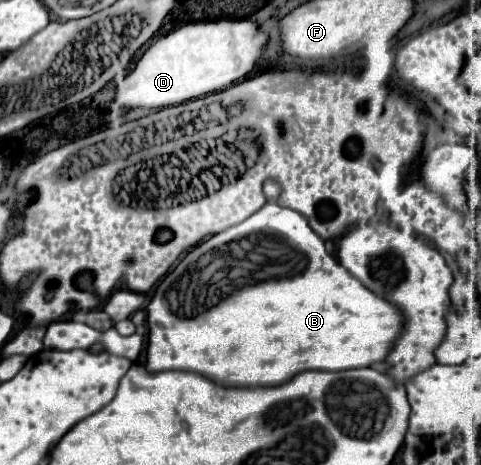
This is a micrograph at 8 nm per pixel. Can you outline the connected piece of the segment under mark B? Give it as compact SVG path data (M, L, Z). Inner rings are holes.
M265 182L263 186L265 194L267 194L267 204L257 210L253 216L249 216L245 222L237 224L237 226L231 226L227 228L225 232L219 232L215 236L211 236L209 240L205 240L203 244L199 244L195 250L191 250L165 278L163 282L155 288L155 296L151 300L151 304L147 306L147 312L149 312L149 354L147 354L147 364L149 364L149 370L151 372L163 372L163 370L187 370L187 372L197 372L197 374L203 374L205 378L221 384L221 386L279 386L287 380L291 380L295 374L299 372L305 372L305 370L331 370L331 372L339 372L339 370L351 370L351 368L365 368L365 366L371 366L375 362L383 362L387 358L387 354L391 352L393 344L397 342L397 338L401 336L403 332L403 314L399 312L397 306L389 304L387 300L375 296L369 288L363 288L363 284L359 284L359 280L355 280L355 276L351 276L341 264L335 262L333 256L327 254L325 250L325 244L319 236L315 236L315 232L311 232L307 220L295 212L295 210L287 210L287 208L281 208L275 200L277 200L277 194L279 194L279 186L275 182ZM243 242L247 246L247 242L251 244L251 248L245 248L245 252L257 252L257 254L293 254L287 262L281 262L281 264L275 264L281 266L281 276L279 278L265 278L265 280L259 280L255 284L247 284L247 286L241 286L241 288L235 288L229 296L225 296L223 300L217 300L217 288L215 288L215 282L211 282L213 274L219 272L219 270L225 270L225 266L229 268L229 264L223 264L223 260L227 258L225 254L229 254L227 250L243 250Z

